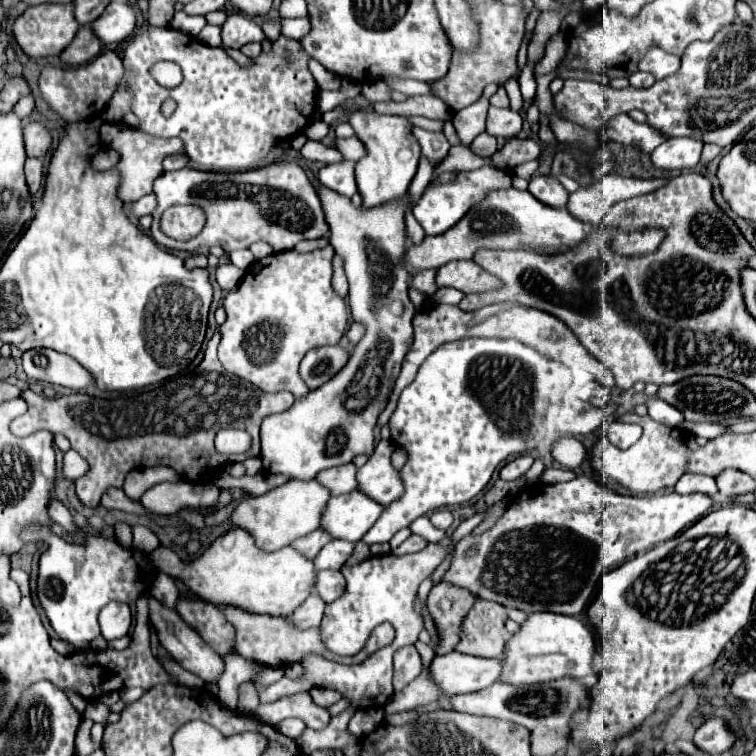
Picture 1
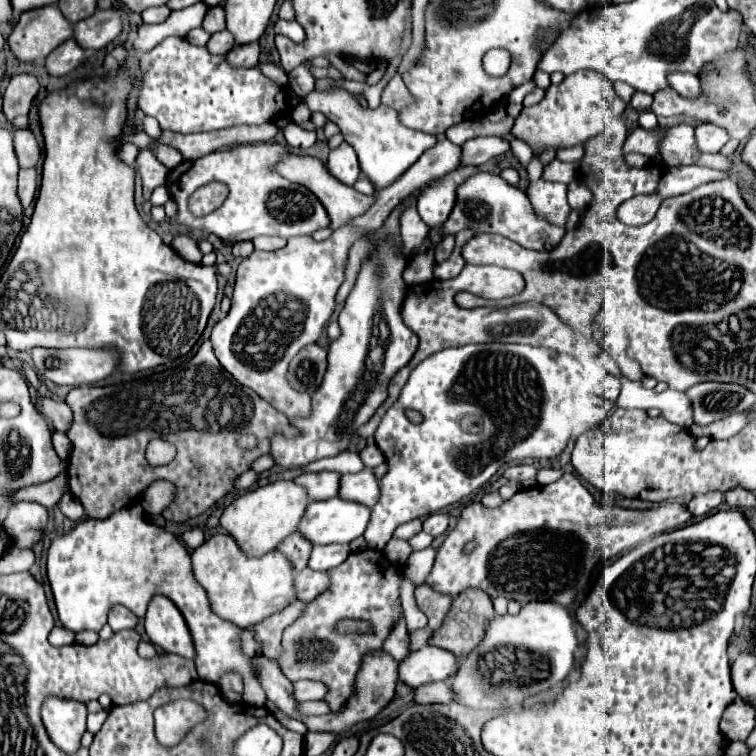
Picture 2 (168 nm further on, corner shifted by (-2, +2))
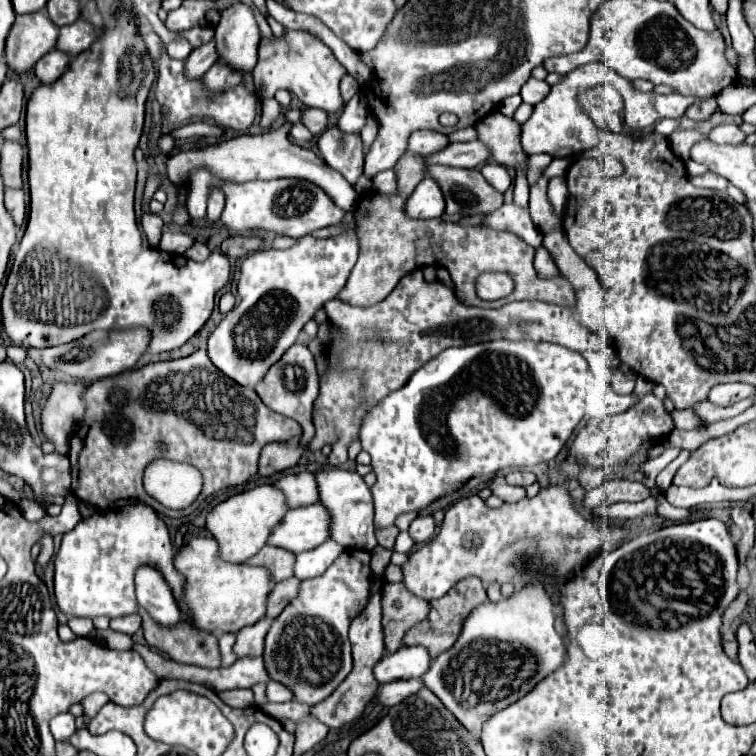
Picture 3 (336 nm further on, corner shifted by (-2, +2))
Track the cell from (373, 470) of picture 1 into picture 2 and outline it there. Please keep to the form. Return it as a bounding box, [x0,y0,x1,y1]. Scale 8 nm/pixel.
[339,468,379,508]

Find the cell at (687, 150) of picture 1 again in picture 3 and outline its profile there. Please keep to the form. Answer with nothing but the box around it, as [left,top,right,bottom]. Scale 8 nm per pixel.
[709,126,747,144]

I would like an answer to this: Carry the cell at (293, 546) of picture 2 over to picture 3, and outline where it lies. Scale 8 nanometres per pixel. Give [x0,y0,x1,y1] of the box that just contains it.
[245,546,295,584]

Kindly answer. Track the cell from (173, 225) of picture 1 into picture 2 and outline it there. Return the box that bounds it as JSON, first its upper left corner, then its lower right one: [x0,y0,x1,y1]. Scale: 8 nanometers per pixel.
[189,184,227,218]

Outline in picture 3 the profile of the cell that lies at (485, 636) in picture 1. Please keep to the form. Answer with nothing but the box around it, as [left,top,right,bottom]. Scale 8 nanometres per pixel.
[403,578,487,656]

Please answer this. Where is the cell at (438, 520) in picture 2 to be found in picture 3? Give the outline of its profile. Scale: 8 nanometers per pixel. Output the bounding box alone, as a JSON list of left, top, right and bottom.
[409,516,435,544]

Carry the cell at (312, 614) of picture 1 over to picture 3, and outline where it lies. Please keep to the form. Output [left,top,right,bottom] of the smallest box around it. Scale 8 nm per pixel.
[233,618,271,658]

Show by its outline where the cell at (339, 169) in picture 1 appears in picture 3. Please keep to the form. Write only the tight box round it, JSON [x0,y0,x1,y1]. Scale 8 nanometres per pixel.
[317,126,363,186]

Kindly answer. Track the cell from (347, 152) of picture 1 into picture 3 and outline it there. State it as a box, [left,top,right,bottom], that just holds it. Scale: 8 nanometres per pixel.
[301,108,327,134]

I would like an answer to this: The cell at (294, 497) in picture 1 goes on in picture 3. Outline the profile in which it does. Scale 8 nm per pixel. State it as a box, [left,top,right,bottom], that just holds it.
[207,484,287,562]

